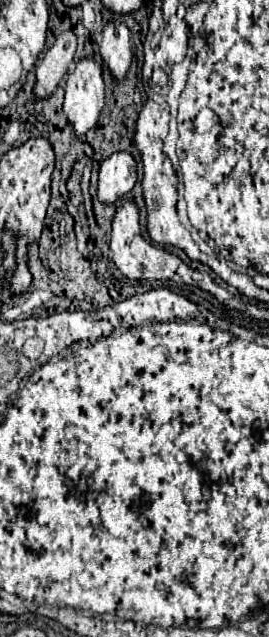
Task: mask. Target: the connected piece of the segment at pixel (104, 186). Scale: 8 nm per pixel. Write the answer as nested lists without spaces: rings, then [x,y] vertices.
[[[117,151],[99,167],[99,199],[115,203],[133,189],[137,181],[137,163],[129,151]]]

